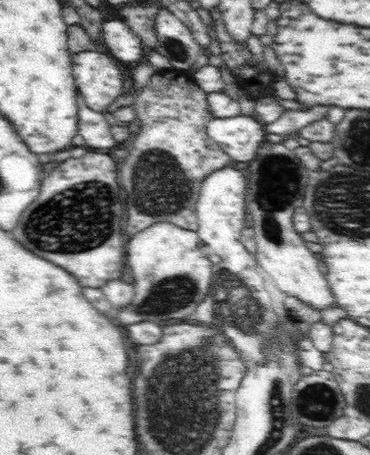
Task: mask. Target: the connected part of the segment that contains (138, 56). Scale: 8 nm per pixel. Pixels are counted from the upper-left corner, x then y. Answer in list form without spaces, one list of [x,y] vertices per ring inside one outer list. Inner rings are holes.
[[[123,19],[103,21],[103,44],[106,52],[121,63],[139,63],[145,57],[142,40]]]

